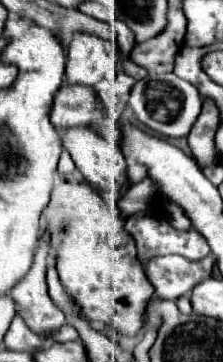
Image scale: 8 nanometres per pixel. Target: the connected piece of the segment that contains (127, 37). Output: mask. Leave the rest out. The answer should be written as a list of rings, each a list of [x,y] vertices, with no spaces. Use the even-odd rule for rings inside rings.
[[[114,18],[114,20],[112,20],[112,26],[114,26],[116,32],[118,32],[118,40],[120,40],[120,48],[122,48],[120,58],[122,58],[122,60],[124,60],[124,58],[130,58],[130,50],[132,50],[132,46],[134,46],[134,32],[132,32],[120,18]]]

